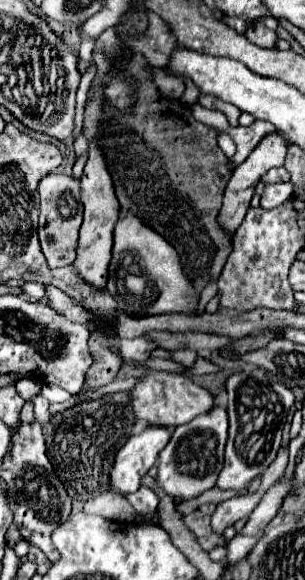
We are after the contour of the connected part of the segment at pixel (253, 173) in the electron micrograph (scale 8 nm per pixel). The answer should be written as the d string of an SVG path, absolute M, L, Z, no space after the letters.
M273 131L269 135L265 135L261 139L261 143L253 149L253 153L233 171L227 187L225 187L225 197L223 197L223 207L221 207L221 213L219 213L219 223L229 231L229 233L235 233L235 229L239 227L239 223L243 221L245 217L245 211L249 207L249 201L255 193L255 185L261 181L261 177L271 169L271 167L281 167L283 161L285 161L285 153L287 153L287 139Z

